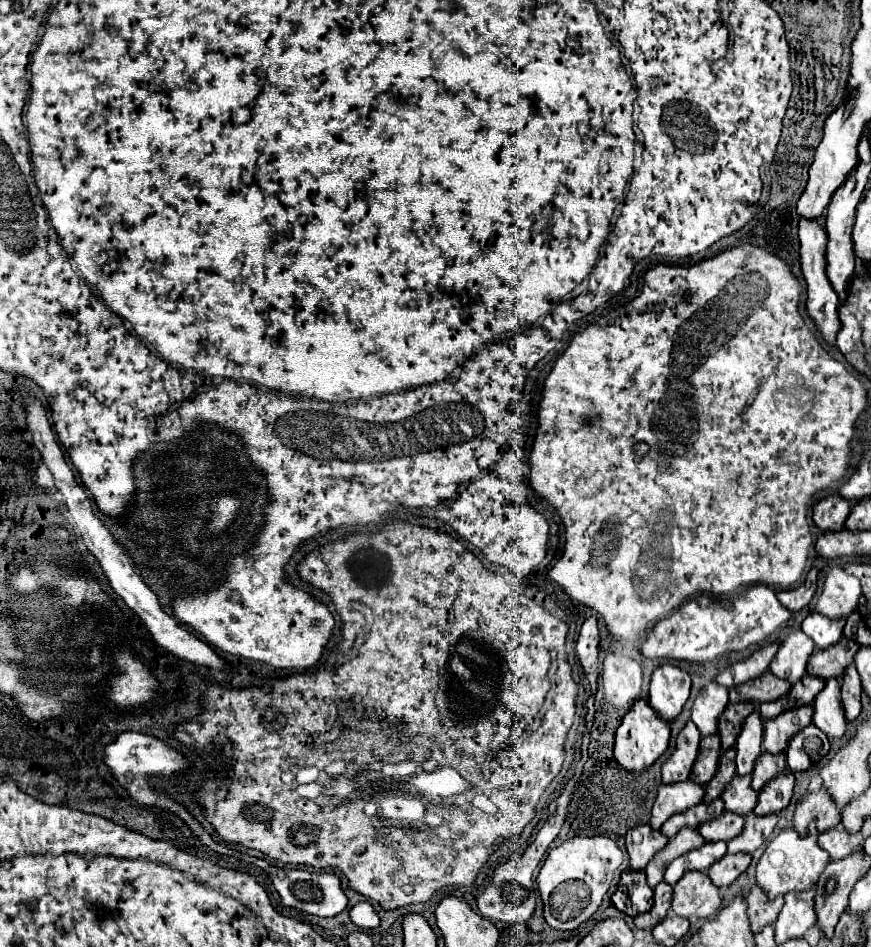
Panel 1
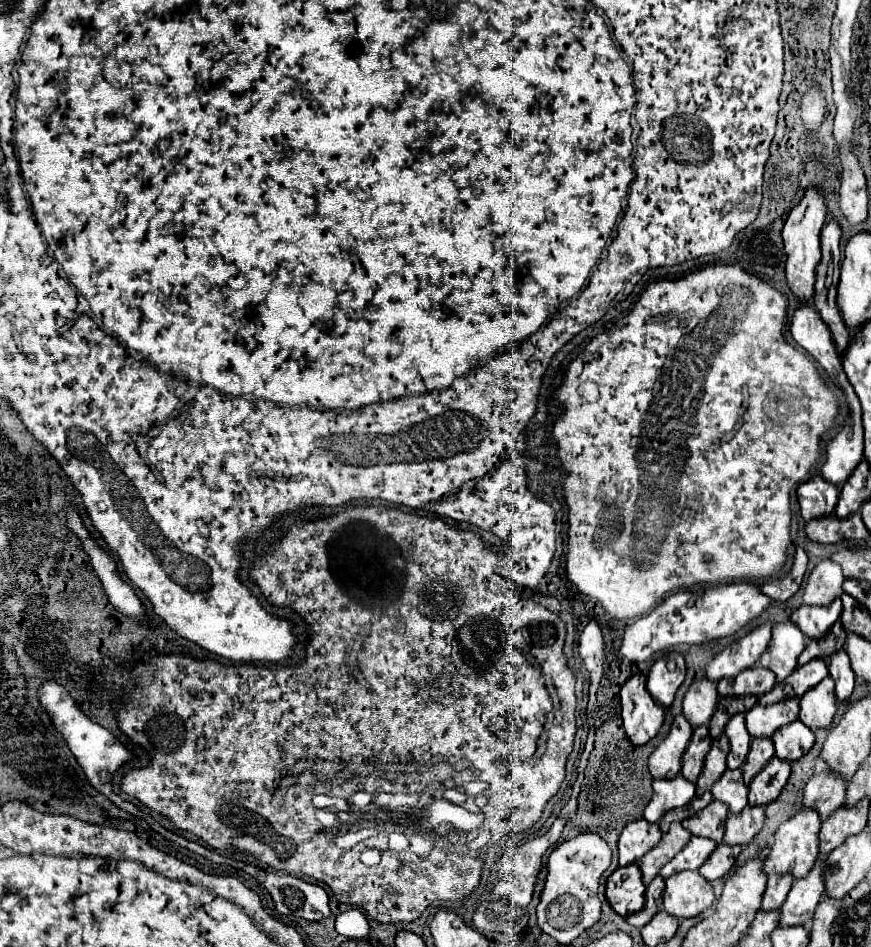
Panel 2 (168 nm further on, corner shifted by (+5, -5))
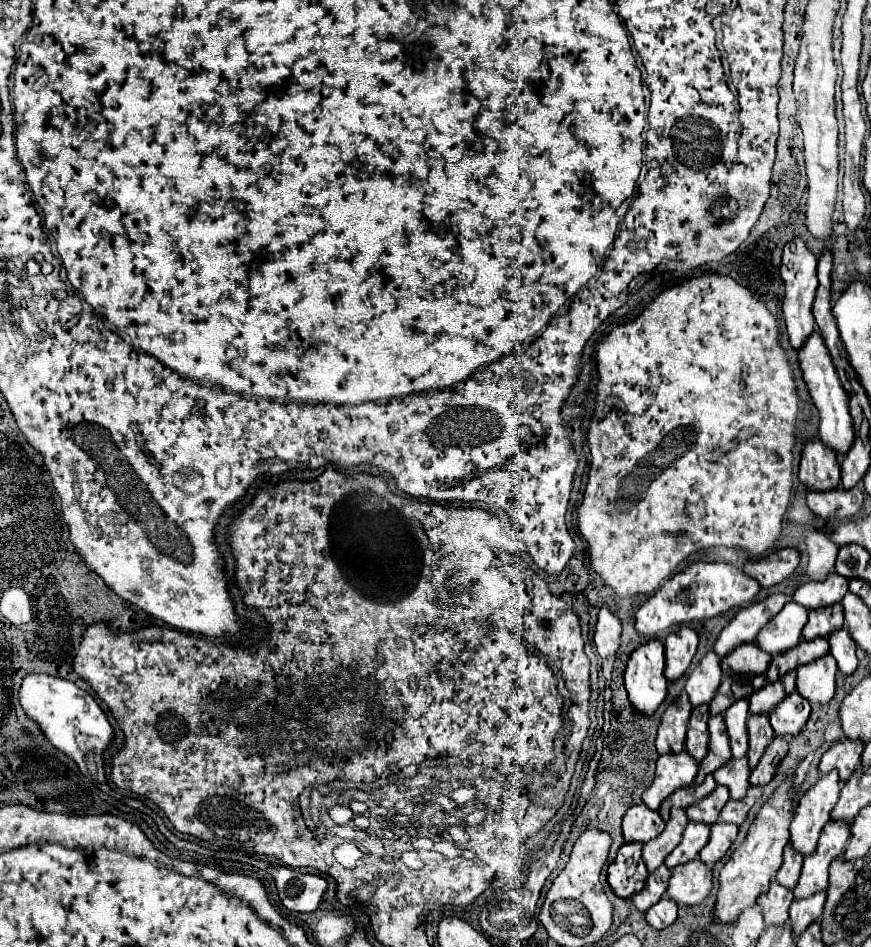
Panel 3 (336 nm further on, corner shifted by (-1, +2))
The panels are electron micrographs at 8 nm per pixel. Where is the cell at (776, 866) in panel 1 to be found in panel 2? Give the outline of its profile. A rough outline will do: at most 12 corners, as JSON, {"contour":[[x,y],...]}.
{"contour":[[801,810],[775,832],[767,876],[805,878],[819,856],[821,818]]}

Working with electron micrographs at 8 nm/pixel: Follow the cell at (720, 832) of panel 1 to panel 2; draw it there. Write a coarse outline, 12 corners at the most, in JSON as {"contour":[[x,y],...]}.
{"contour":[[713,800],[683,826],[693,836],[723,840],[727,804]]}

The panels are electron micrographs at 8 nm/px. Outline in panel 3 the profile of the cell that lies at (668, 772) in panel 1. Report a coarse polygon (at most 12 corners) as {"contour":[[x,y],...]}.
{"contour":[[681,693],[663,713],[657,751],[681,753],[693,705]]}

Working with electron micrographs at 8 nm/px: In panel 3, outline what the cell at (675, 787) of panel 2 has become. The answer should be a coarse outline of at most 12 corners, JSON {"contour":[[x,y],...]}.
{"contour":[[687,751],[659,755],[645,805],[657,811],[693,783],[699,763]]}

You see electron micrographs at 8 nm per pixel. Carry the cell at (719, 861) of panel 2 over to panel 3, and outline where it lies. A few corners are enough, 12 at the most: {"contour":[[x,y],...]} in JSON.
{"contour":[[717,821],[699,859],[719,861],[737,839],[737,825]]}

